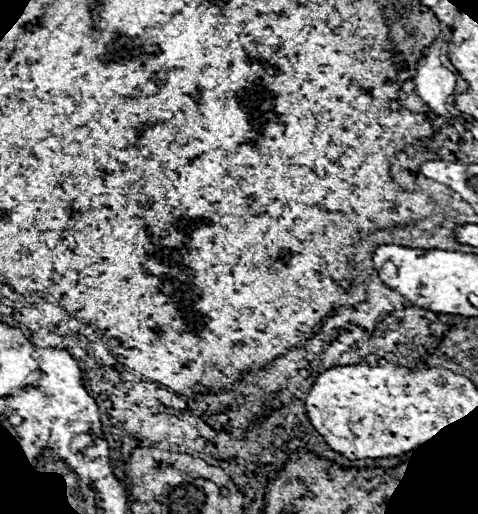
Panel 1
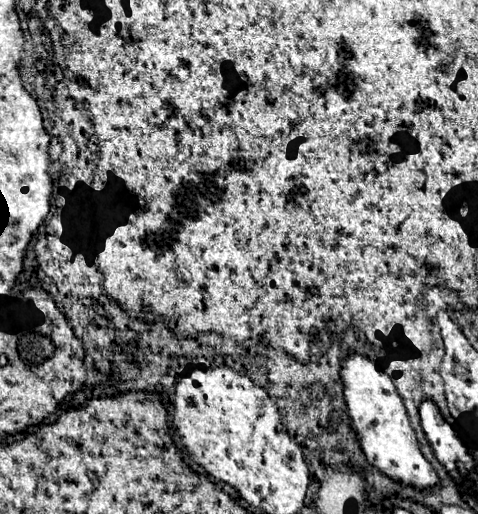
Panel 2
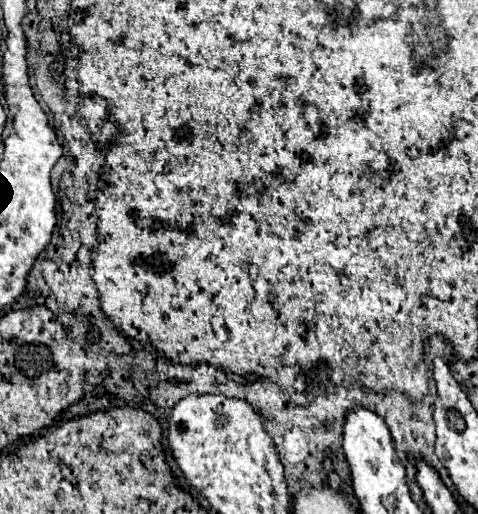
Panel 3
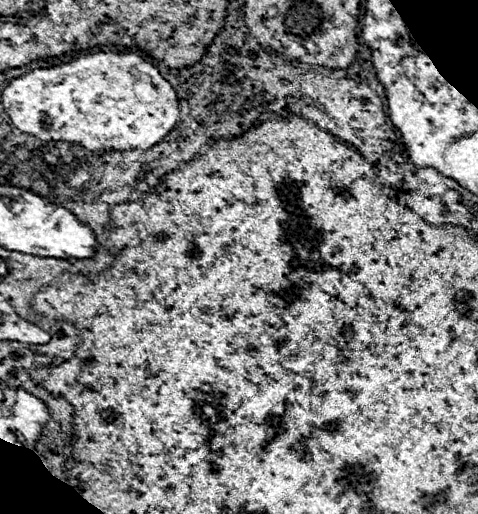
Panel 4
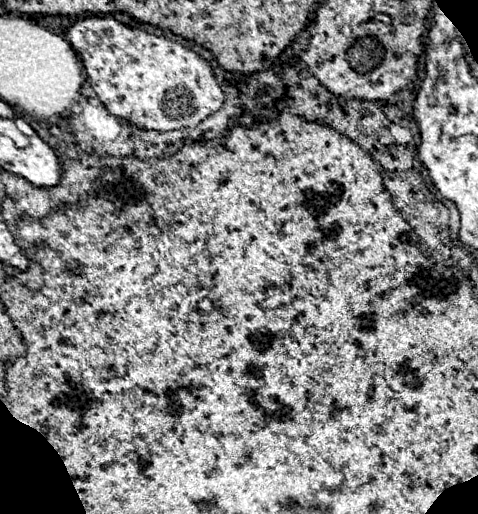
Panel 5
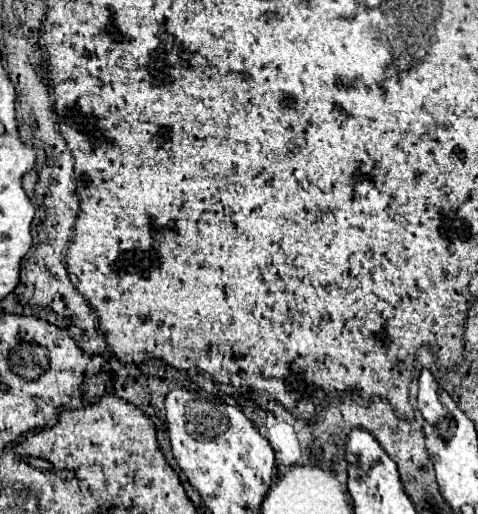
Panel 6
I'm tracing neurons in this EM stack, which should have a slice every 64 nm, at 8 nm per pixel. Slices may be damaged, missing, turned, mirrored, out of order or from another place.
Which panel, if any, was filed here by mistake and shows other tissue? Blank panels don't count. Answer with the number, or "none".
none

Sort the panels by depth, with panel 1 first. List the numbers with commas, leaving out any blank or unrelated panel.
1, 4, 2, 3, 5, 6

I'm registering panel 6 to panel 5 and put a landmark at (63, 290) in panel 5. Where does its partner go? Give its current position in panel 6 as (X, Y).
(405, 323)

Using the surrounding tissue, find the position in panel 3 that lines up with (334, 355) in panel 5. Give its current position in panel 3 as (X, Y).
(227, 124)

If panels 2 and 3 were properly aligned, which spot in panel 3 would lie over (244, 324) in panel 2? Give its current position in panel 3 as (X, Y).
(241, 353)

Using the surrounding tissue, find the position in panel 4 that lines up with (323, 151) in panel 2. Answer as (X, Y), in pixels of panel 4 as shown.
(244, 364)

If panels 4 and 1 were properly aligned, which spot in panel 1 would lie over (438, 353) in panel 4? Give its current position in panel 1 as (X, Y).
(36, 171)

